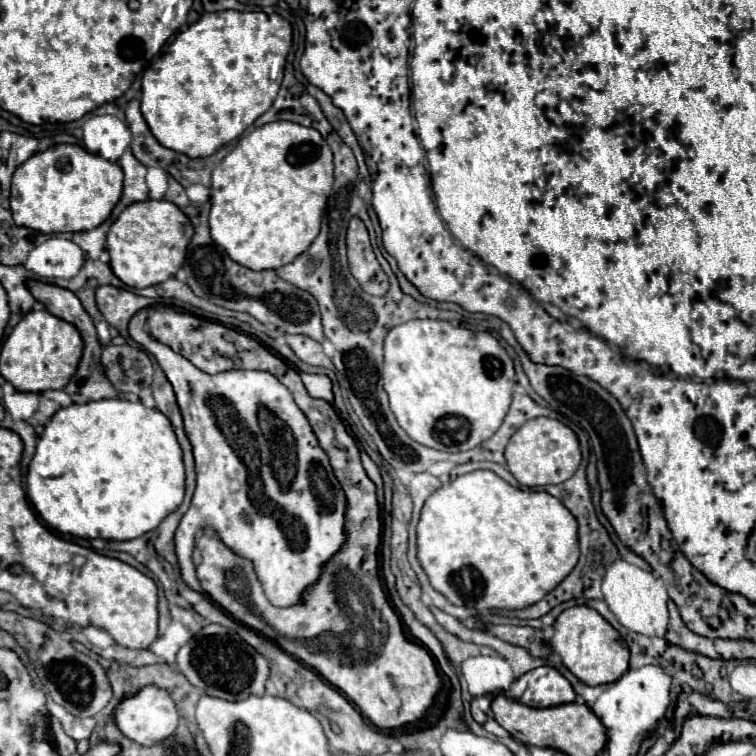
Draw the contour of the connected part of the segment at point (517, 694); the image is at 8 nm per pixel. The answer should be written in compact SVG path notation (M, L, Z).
M552 666L526 672L510 686L506 696L532 708L552 708L576 700L570 682Z

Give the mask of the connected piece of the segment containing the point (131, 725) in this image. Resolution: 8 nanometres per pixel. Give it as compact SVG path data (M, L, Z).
M148 684L140 688L140 692L132 696L124 696L114 708L112 720L118 726L118 730L132 742L140 746L156 746L160 744L160 740L166 740L172 736L172 732L176 732L180 716L170 692L166 688L156 688L156 684Z

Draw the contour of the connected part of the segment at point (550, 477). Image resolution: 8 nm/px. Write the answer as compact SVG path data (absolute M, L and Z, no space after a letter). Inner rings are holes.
M534 418L516 430L506 446L506 468L514 474L514 478L528 488L560 484L568 480L578 464L580 464L580 446L576 434L554 418Z

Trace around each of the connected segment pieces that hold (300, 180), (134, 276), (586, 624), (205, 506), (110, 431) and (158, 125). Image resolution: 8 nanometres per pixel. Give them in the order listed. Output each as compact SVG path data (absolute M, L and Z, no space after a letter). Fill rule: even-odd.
M270 122L248 136L212 170L210 236L244 268L278 270L308 250L320 232L320 218L334 184L332 150L318 130L294 122Z
M144 200L140 204L130 204L110 226L106 236L110 268L130 288L156 286L172 278L182 266L192 234L194 228L190 220L168 200Z
M572 606L556 618L552 624L552 638L546 640L552 652L562 658L562 664L584 684L600 686L616 682L628 670L628 646L624 638L592 608Z
M140 310L130 320L130 336L146 352L150 352L166 378L174 386L186 436L192 444L196 462L196 492L188 512L182 516L176 530L176 554L182 570L182 580L196 592L200 582L194 572L192 548L194 536L202 526L216 530L218 538L242 558L254 562L258 580L266 598L274 606L292 606L300 602L306 584L316 582L322 564L340 550L344 542L344 492L332 474L326 452L320 448L306 416L296 406L290 390L272 374L258 370L228 370L220 374L204 374L184 356L154 340L146 330L148 310Z
M124 398L98 400L88 404L70 404L60 408L46 424L36 444L34 458L26 474L26 490L40 518L60 534L78 538L134 540L156 528L184 498L184 464L182 450L176 442L168 418L146 408L142 402Z
M220 10L204 14L180 32L166 52L156 56L142 76L142 116L156 140L190 158L212 156L218 148L238 138L274 102L292 46L292 26L278 14Z

